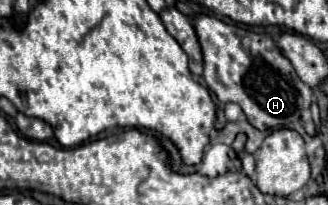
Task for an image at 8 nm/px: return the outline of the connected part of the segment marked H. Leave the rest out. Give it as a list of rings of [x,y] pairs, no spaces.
[[[196,16],[194,28],[196,28],[198,40],[200,40],[202,52],[204,52],[204,74],[202,76],[208,84],[208,88],[218,96],[220,102],[238,104],[254,128],[258,128],[258,130],[288,128],[290,124],[300,120],[300,114],[304,110],[310,108],[312,88],[302,84],[302,80],[294,72],[290,60],[286,60],[286,56],[282,56],[282,50],[278,48],[278,44],[274,44],[274,40],[270,36],[248,32],[236,24],[226,24],[214,16]]]

